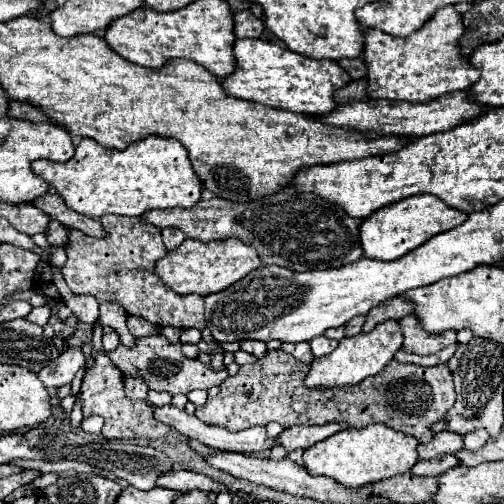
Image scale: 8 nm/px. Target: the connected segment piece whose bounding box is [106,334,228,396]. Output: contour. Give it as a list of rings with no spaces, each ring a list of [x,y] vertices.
[[[162,334],[138,338],[132,348],[118,346],[116,350],[106,354],[126,378],[142,378],[150,390],[170,392],[172,396],[188,394],[192,390],[210,390],[212,386],[220,386],[222,380],[228,376],[226,370],[212,370],[210,366],[204,366],[200,360],[186,358],[180,352],[180,342],[170,344]]]

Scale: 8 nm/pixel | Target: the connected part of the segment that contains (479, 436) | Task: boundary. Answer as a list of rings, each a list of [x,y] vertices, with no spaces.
[[[476,430],[470,436],[464,436],[464,450],[468,448],[468,452],[478,452],[480,448],[484,448],[484,444],[486,444],[488,438],[490,436],[484,430]]]

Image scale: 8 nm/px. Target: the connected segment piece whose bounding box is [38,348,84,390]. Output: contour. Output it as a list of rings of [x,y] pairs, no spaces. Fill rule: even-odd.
[[[66,348],[56,362],[48,364],[46,368],[42,368],[38,372],[42,384],[52,390],[52,388],[60,388],[64,384],[70,384],[76,370],[84,364],[84,354],[80,348]]]

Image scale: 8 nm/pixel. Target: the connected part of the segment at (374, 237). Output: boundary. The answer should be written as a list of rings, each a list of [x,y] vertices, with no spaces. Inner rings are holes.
[[[416,194],[412,198],[404,198],[400,202],[394,202],[386,208],[380,208],[378,212],[372,212],[370,216],[362,218],[360,224],[360,244],[366,258],[376,260],[398,260],[410,250],[422,246],[432,236],[452,230],[458,224],[462,224],[468,218],[466,212],[458,212],[450,206],[446,206],[442,200],[430,194]]]

